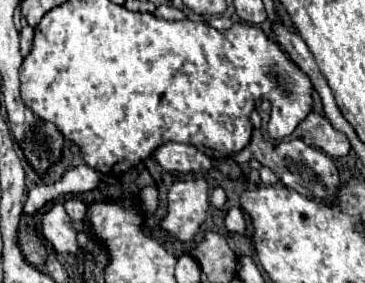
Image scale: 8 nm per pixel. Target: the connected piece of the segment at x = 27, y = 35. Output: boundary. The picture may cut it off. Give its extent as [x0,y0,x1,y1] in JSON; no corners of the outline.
[20,26,34,56]

